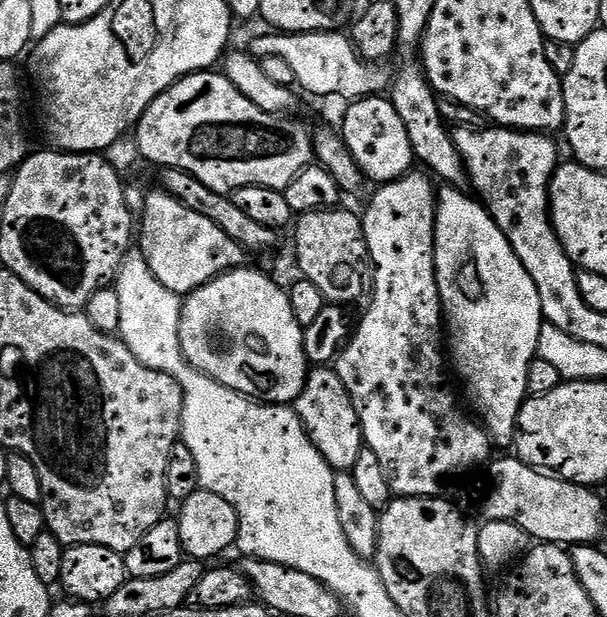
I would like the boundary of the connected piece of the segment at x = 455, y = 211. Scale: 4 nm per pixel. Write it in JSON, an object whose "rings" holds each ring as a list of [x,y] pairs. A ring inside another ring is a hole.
{"rings":[[[441,187],[436,202],[436,281],[440,291],[440,307],[446,328],[452,331],[450,364],[456,367],[464,392],[497,449],[513,443],[520,407],[528,396],[530,362],[537,359],[540,324],[545,323],[542,302],[534,278],[526,274],[526,266],[518,262],[518,254],[510,246],[506,234],[498,230],[494,218],[475,195],[459,188]]]}

